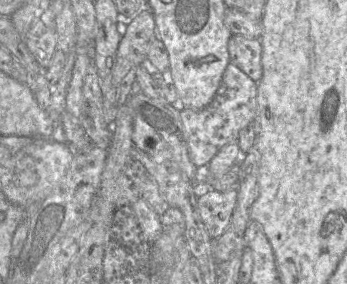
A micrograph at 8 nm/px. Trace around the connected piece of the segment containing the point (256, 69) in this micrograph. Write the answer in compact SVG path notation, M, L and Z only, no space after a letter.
M231 36L228 41L230 63L234 64L254 82L263 77L262 44L260 39Z

